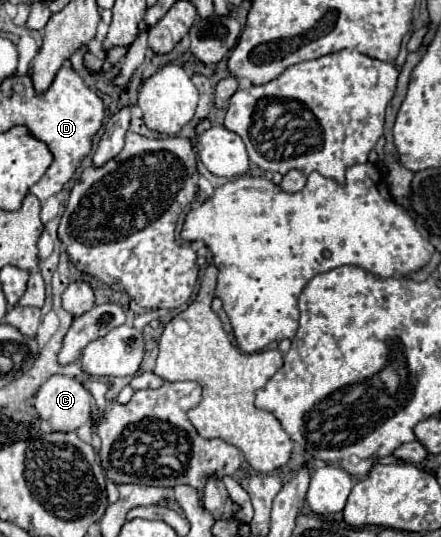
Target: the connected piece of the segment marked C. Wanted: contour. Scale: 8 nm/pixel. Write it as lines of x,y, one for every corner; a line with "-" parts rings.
51,376
33,398
33,406
55,432
75,432
91,420
89,390
67,376

